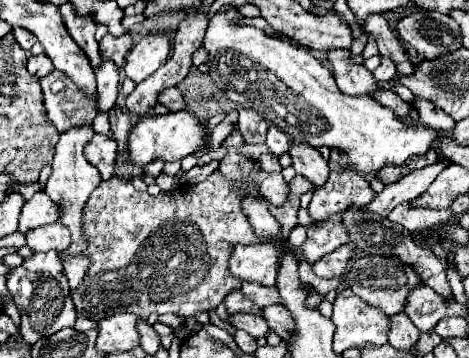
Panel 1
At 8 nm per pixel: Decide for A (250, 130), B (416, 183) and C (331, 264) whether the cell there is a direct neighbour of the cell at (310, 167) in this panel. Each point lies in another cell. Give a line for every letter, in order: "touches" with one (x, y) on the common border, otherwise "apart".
A: apart
B: apart
C: apart

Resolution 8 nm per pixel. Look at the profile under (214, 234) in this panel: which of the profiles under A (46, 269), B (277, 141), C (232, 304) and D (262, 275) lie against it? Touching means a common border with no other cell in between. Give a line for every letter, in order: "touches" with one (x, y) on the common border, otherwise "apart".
A: touches (73, 303)
B: apart
C: touches (229, 291)
D: touches (229, 255)

